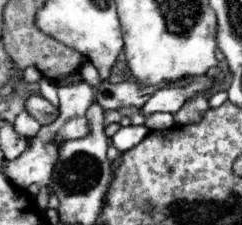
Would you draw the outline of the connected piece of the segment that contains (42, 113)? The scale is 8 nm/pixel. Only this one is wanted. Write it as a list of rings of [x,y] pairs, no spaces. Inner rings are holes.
[[[38,94],[30,96],[28,102],[26,102],[26,110],[40,122],[40,124],[50,124],[56,116],[58,116],[58,110],[44,98],[40,98]]]

